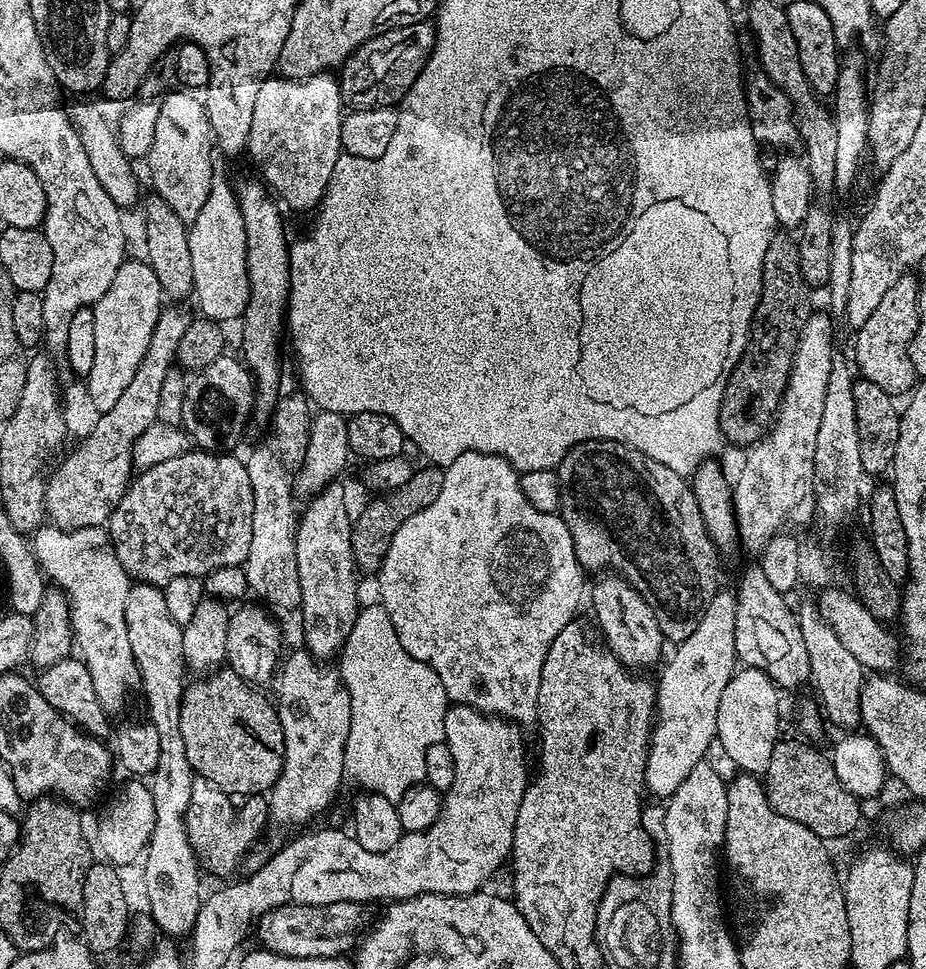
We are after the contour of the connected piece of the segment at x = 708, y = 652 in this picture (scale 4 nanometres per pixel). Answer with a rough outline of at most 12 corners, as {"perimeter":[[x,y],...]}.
{"perimeter":[[717,591],[656,685],[644,782],[667,798],[717,737],[738,661]]}

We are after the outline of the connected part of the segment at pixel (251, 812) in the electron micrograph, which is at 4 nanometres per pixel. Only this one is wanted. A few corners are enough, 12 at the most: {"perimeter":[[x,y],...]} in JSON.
{"perimeter":[[196,778],[184,822],[205,873],[228,876],[270,817]]}

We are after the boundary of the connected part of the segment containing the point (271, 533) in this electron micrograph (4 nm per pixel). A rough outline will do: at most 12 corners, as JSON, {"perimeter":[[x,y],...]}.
{"perimeter":[[270,446],[244,461],[254,490],[248,587],[269,607],[302,602],[298,508]]}

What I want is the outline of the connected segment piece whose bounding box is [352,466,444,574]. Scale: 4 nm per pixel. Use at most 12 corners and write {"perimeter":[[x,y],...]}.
{"perimeter":[[444,468],[415,469],[352,526],[361,573],[379,573],[398,526],[442,491]]}

